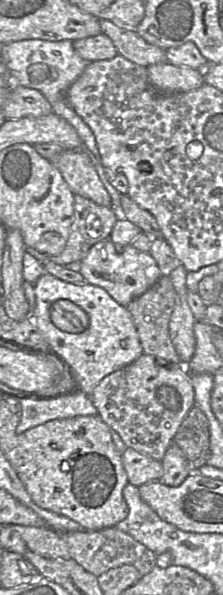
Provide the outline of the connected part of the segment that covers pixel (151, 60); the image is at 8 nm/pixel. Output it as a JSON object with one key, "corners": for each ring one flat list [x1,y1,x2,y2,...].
{"corners":[[100,20,101,33,114,43,118,55,140,66,166,62,165,50,146,42,133,29,125,29,111,21]]}

